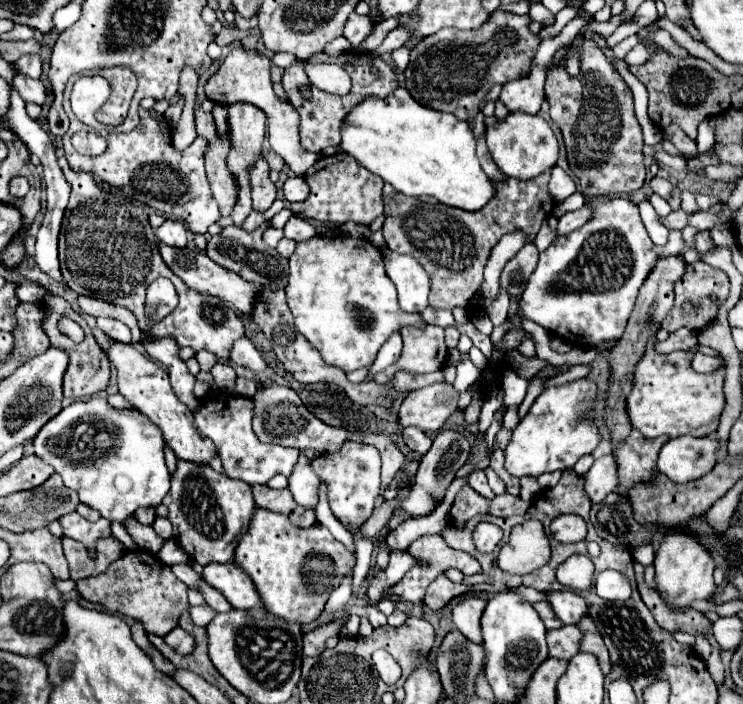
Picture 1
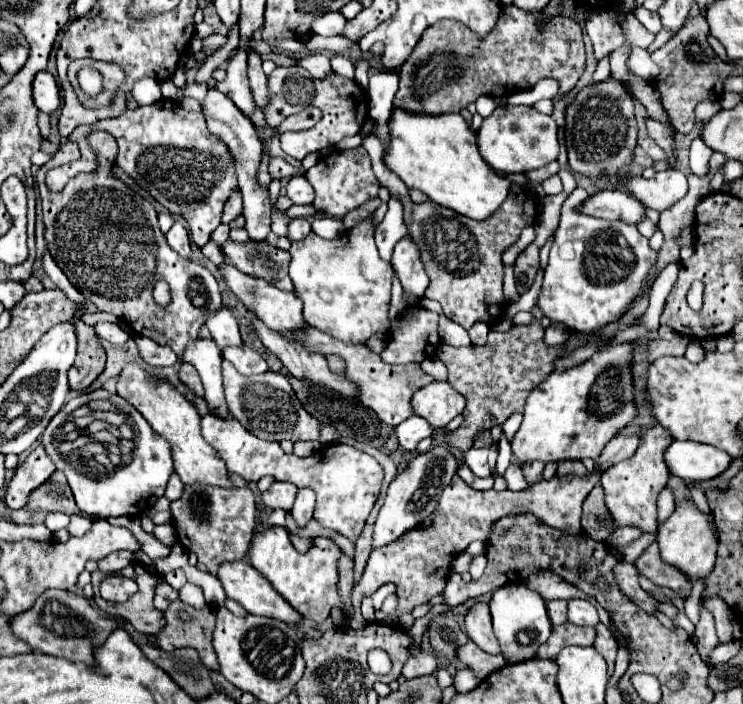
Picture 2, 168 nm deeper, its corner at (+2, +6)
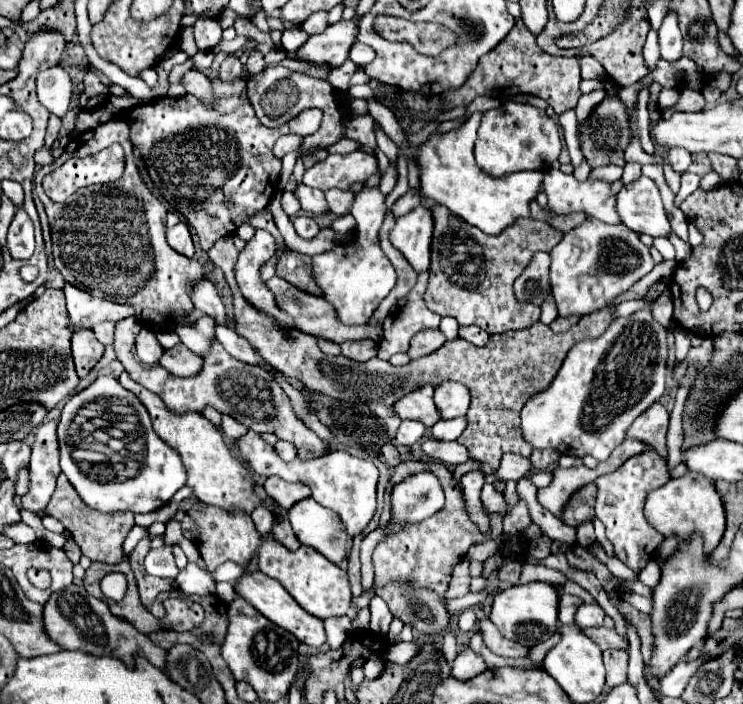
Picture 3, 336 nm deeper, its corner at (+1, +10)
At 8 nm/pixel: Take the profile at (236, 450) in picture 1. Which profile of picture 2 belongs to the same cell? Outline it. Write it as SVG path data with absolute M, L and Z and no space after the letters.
M214 414L202 416L202 436L214 450L218 450L228 470L242 476L246 482L258 482L262 476L274 476L276 480L292 482L298 488L312 488L316 492L314 518L322 528L338 532L352 542L362 534L384 478L380 464L370 454L346 444L332 444L326 446L326 456L324 452L314 452L314 456L298 458L294 454L286 454L278 442L266 442L252 436L234 416L228 416L226 420L214 418Z

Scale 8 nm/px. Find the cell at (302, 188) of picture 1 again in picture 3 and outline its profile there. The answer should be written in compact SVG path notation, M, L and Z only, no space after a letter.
M297 184L295 188L295 196L301 202L301 208L305 212L313 212L313 214L323 214L327 212L327 202L325 202L325 194L321 190Z

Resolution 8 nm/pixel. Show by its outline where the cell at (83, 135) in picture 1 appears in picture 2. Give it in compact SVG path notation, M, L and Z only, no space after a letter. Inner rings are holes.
M92 132L88 138L90 138L90 146L94 146L94 150L98 150L100 166L94 174L74 176L62 194L54 194L50 190L46 190L46 184L44 184L46 172L54 166L42 166L36 174L36 184L38 184L42 208L44 208L44 226L46 226L44 238L48 244L48 252L52 254L58 268L70 278L70 282L100 312L110 312L110 314L126 320L128 326L136 334L148 336L162 346L170 346L176 354L182 354L182 346L186 346L186 342L190 342L190 338L198 338L200 326L206 322L206 318L212 314L212 310L218 310L218 306L222 306L218 282L210 274L208 268L204 268L188 258L182 258L180 254L174 254L174 250L170 250L164 234L160 232L156 208L146 198L136 194L132 188L128 188L122 180L118 180L112 174L114 160L118 156L118 146L112 146L110 134ZM158 280L166 280L170 286L172 300L170 300L168 308L160 308L152 298L154 282L158 282Z

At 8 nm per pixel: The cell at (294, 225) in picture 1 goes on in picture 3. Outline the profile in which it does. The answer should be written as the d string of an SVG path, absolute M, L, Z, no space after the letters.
M297 216L293 220L293 224L295 224L295 230L297 230L297 234L301 238L315 238L319 234L317 222L313 218L309 218L309 216Z

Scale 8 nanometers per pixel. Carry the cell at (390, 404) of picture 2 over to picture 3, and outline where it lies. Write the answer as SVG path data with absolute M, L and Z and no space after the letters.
M423 384L411 390L403 398L399 398L399 402L395 402L393 408L401 420L419 420L427 428L431 428L439 420L439 412L435 410L435 404L433 404L431 384Z

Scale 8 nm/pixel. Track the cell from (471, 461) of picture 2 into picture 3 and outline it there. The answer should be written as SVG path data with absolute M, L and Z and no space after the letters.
M425 440L422 444L422 449L425 454L429 454L431 458L437 458L445 464L463 464L467 462L471 456L469 456L469 450L457 442L439 442L439 440Z

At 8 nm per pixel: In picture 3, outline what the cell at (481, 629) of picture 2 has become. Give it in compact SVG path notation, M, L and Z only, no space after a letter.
M489 618L479 620L479 632L483 636L485 646L497 654L497 656L509 656L509 658L523 658L527 654L527 646L519 644L519 642L511 642L507 638L503 638L499 634L499 630L493 626L493 622Z

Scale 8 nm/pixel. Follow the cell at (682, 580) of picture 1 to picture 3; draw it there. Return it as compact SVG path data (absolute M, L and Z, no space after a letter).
M687 472L683 478L671 478L665 486L653 490L645 502L645 518L665 538L675 536L681 544L699 534L703 538L703 552L707 556L717 548L725 532L725 510L719 494L715 492L713 480L707 480L697 472Z

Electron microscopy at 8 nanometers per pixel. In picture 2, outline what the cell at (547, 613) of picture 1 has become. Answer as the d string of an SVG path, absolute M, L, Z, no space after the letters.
M550 600L546 604L552 624L564 624L568 620L568 602L566 600Z

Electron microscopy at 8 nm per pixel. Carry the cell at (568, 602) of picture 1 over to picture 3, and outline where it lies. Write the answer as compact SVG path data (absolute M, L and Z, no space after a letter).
M581 604L581 606L577 608L577 614L575 614L575 622L577 622L581 628L601 626L601 624L603 624L603 618L605 618L605 612L601 610L599 604Z

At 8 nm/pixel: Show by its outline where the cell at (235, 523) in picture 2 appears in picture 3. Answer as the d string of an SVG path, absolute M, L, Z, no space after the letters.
M197 502L197 508L189 510L187 514L197 524L197 530L199 530L197 544L199 544L201 558L205 560L209 572L213 572L217 566L221 566L227 560L245 564L249 570L249 564L251 564L257 548L261 546L261 536L247 512L239 512L239 510L231 512L231 510L223 510L219 506L205 506L205 502Z

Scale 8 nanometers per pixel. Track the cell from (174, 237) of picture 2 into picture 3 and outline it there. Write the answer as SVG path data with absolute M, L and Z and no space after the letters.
M179 222L177 226L169 228L167 230L167 242L171 244L171 248L175 248L179 254L185 254L185 256L193 256L195 248L193 248L193 240L191 240L191 234L189 234L189 228L185 222Z

